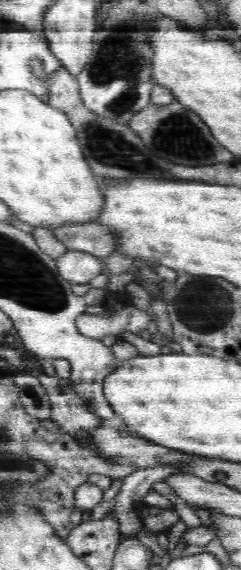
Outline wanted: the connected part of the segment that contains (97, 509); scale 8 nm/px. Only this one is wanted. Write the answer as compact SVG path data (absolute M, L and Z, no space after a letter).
M187 454L189 457L189 462L183 462L183 464L178 464L178 462L170 462L170 460L159 460L159 462L155 462L155 466L149 466L149 468L141 468L137 469L132 476L124 478L120 484L117 485L114 495L107 496L105 500L103 499L93 508L89 510L90 516L93 515L94 519L98 519L99 516L105 516L108 514L116 514L117 519L119 521L119 530L124 536L135 536L142 529L142 520L136 515L137 511L135 511L135 502L137 500L143 500L144 496L149 492L149 486L153 484L153 482L159 482L161 480L166 480L170 476L191 473L190 470L190 462L196 461L197 459L205 460L209 459L209 461L221 461L225 462L223 458L213 458L213 456L203 456L202 454Z

